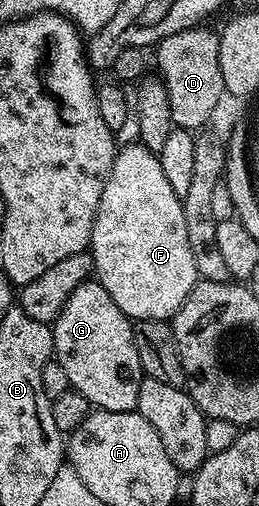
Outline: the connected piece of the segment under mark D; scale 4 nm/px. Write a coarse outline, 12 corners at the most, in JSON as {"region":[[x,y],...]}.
{"region":[[198,26],[155,46],[178,129],[196,130],[226,95],[220,35]]}

